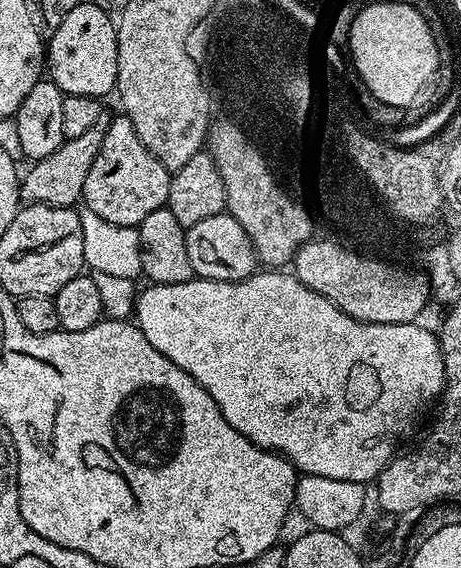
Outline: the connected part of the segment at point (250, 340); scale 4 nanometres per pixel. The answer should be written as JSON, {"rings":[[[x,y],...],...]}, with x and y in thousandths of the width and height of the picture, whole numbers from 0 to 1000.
{"rings":[[[555,479],[542,489],[523,493],[521,496],[464,496],[451,489],[421,488],[410,491],[401,500],[358,500],[356,504],[321,502],[319,512],[299,519],[291,535],[291,558],[297,562],[302,581],[315,592],[315,599],[323,599],[323,606],[332,606],[332,613],[341,613],[341,620],[349,620],[367,634],[375,634],[375,641],[384,641],[384,648],[393,648],[401,655],[410,655],[410,662],[419,662],[419,669],[427,669],[427,676],[436,676],[436,683],[445,683],[445,690],[453,690],[453,697],[462,697],[462,704],[479,718],[479,732],[488,732],[488,739],[497,739],[497,746],[505,746],[505,754],[514,754],[514,761],[523,761],[523,768],[531,768],[549,782],[557,782],[570,792],[590,792],[597,799],[610,799],[614,805],[636,815],[642,829],[651,836],[677,835],[679,838],[714,838],[714,845],[757,845],[759,849],[785,849],[805,852],[820,843],[824,831],[831,829],[848,808],[859,805],[861,790],[857,783],[874,771],[874,762],[889,754],[900,743],[900,734],[933,711],[935,706],[950,702],[965,685],[965,667],[961,664],[961,621],[952,611],[950,593],[941,586],[935,588],[922,576],[909,574],[900,567],[872,567],[870,570],[809,570],[807,567],[779,567],[766,556],[757,556],[748,549],[740,549],[740,542],[731,542],[714,528],[705,528],[705,521],[696,521],[679,507],[670,507],[662,500],[653,500],[653,493],[642,489],[631,479]]]}

